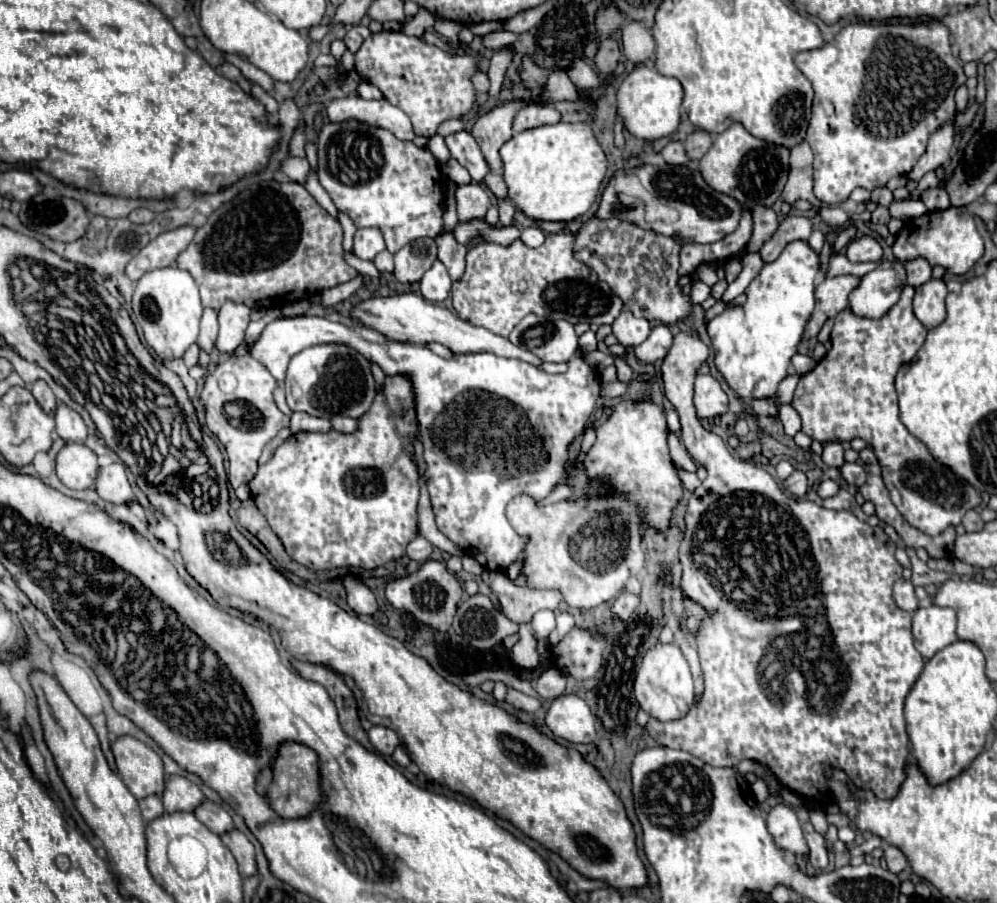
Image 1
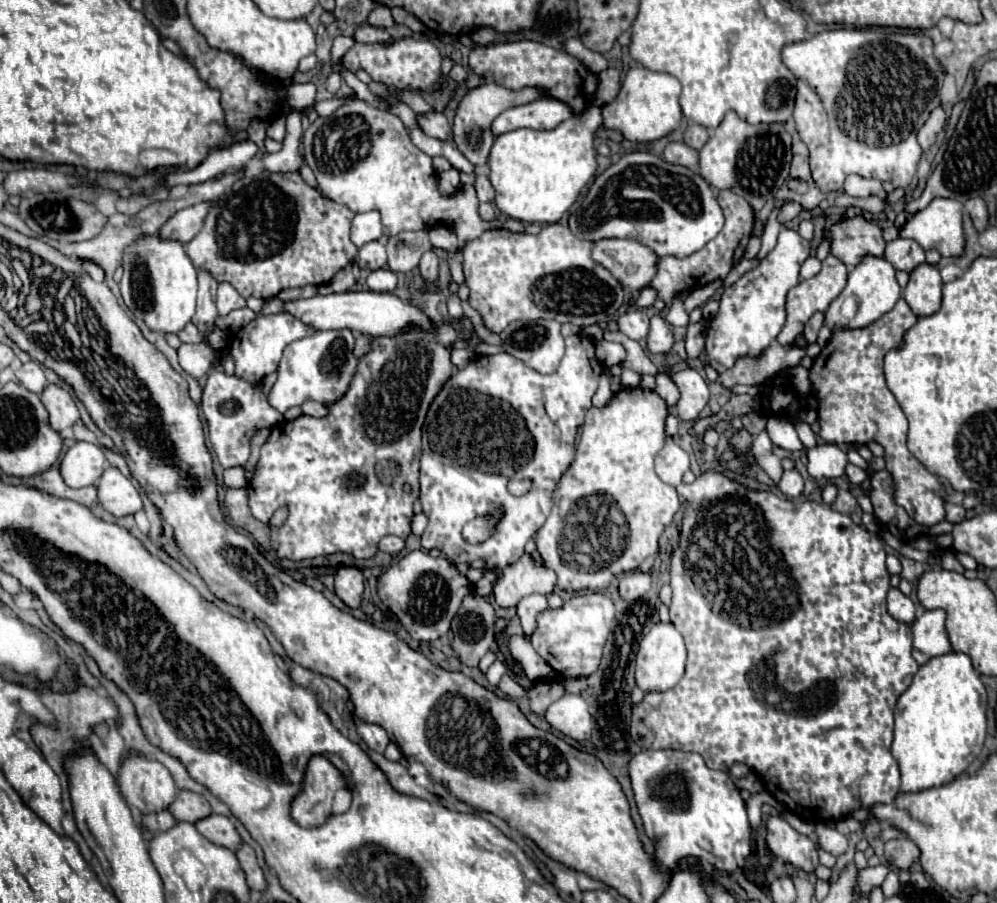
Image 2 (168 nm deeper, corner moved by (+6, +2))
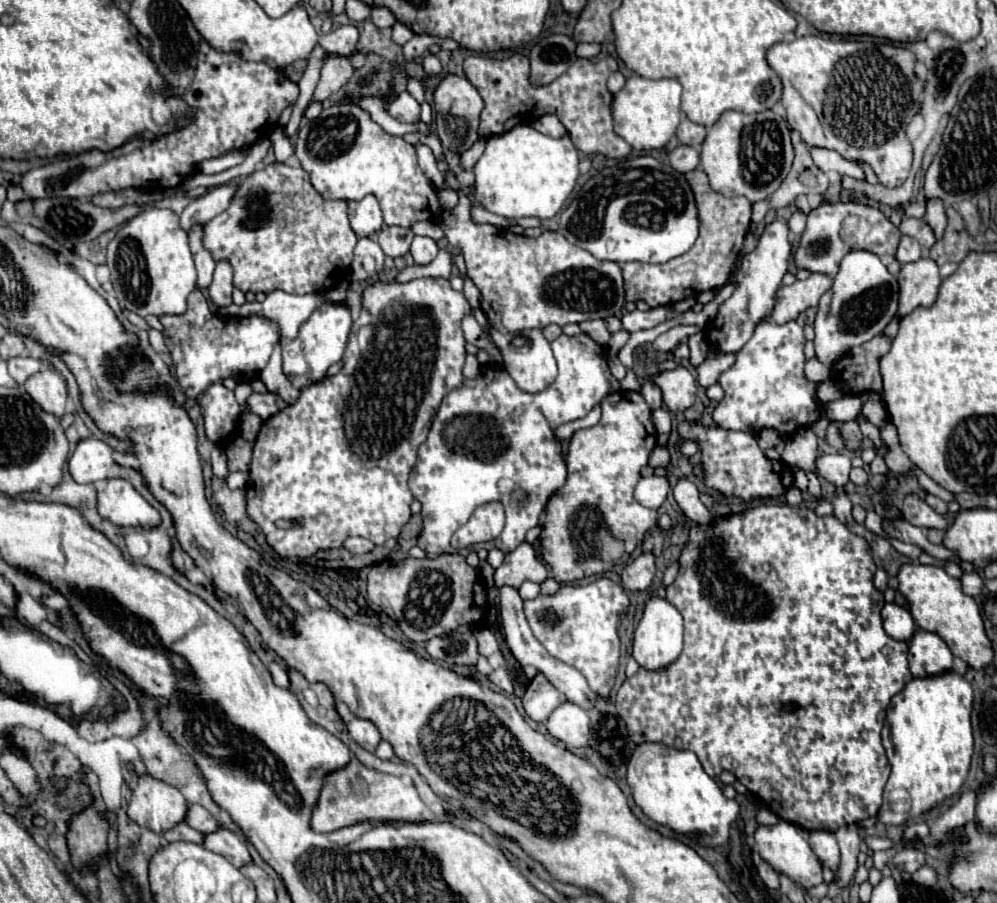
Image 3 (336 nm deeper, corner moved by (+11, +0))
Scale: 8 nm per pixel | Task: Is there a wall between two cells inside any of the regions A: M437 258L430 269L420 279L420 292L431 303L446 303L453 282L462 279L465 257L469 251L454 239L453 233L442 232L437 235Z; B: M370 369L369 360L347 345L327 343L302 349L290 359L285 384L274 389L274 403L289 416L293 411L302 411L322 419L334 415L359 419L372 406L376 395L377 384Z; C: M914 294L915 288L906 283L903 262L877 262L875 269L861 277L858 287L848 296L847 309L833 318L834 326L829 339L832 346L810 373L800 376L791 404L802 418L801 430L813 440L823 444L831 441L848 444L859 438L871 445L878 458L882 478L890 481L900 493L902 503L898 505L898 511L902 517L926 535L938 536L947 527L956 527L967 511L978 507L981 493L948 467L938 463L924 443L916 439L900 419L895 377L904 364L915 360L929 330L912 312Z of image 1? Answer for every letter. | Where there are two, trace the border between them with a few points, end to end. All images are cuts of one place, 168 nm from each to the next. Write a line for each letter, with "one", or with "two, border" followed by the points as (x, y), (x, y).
A: two, border (437, 257), (444, 265), (452, 282)
B: two, border (283, 385), (285, 402), (292, 411)
C: two, border (907, 284), (901, 289), (898, 300), (878, 318), (858, 316), (847, 307)

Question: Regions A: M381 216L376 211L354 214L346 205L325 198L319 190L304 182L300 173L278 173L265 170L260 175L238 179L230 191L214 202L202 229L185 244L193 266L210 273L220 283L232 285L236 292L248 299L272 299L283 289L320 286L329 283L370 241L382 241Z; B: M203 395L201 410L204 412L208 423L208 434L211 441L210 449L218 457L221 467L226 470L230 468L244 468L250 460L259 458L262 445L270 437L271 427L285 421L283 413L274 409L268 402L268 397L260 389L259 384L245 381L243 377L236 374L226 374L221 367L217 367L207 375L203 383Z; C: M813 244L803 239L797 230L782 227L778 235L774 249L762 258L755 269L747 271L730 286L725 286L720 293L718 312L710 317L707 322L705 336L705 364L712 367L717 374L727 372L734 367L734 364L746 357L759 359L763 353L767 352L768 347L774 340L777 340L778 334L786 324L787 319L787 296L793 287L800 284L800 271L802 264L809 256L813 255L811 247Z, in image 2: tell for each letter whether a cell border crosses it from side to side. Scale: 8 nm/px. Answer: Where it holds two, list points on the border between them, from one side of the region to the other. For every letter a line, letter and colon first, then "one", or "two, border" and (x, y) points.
A: two, border (355, 214), (350, 224), (350, 240), (359, 249)
B: two, border (270, 428), (262, 428), (251, 439), (250, 459)
C: one

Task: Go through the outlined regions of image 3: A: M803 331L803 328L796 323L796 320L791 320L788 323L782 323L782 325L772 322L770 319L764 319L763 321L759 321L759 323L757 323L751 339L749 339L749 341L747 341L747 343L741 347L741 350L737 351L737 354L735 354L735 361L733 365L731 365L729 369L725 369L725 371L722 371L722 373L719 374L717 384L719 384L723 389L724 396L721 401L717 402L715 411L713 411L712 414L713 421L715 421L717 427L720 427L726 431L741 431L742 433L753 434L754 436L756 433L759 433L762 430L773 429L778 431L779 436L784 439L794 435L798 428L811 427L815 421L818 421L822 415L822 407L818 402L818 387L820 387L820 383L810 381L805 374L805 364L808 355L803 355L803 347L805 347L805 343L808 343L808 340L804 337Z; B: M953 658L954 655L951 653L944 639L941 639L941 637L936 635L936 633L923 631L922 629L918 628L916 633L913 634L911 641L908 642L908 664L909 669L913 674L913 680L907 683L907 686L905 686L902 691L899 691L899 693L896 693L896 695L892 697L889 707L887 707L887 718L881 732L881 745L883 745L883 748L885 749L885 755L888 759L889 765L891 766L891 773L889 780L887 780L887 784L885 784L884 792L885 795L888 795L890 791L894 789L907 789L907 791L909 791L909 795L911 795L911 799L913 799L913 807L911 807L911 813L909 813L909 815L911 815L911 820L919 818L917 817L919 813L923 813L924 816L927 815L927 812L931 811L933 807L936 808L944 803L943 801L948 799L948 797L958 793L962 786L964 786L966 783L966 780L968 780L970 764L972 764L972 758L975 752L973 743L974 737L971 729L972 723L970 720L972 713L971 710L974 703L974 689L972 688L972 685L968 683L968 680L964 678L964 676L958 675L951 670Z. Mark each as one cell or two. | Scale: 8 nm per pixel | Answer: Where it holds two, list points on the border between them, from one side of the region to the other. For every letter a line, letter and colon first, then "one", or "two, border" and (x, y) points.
A: one
B: two, border (951, 671), (932, 675), (913, 678)

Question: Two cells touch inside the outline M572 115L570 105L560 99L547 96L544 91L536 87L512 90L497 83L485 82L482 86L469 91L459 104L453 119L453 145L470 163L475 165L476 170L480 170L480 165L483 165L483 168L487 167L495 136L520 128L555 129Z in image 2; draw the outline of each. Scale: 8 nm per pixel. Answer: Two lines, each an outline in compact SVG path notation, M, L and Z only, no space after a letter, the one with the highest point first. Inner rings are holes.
M485 82L482 86L469 91L459 104L453 119L453 145L455 145L456 149L458 149L470 163L475 165L476 170L480 170L480 165L486 168L488 159L490 158L490 149L492 149L495 141L495 135L492 132L494 120L504 113L504 111L512 109L512 107L539 101L546 96L547 94L545 94L544 91L536 87L524 87L523 89L512 90L497 83Z
M543 97L539 101L512 107L504 111L492 124L492 132L495 136L503 135L514 129L555 129L562 121L572 117L573 111L570 105L554 99L554 97Z

